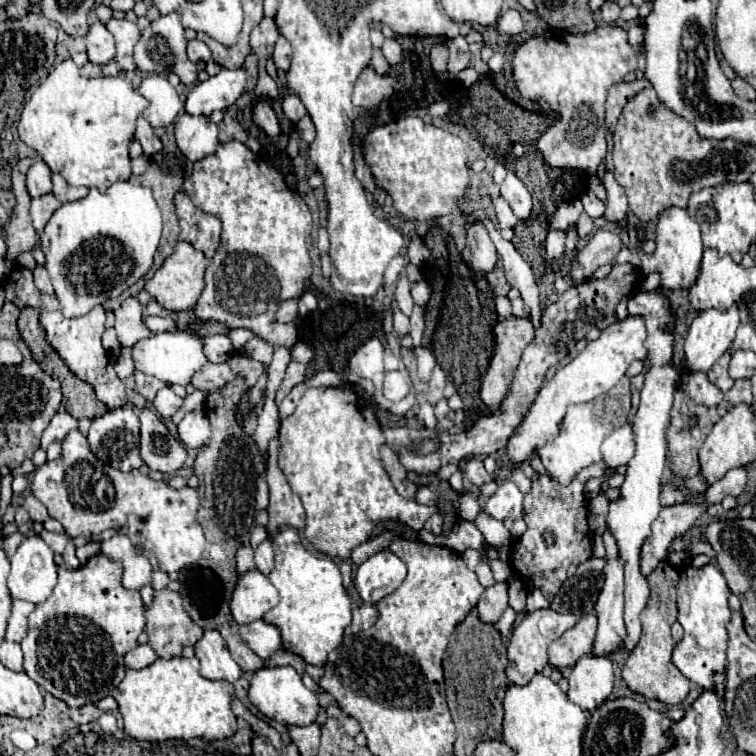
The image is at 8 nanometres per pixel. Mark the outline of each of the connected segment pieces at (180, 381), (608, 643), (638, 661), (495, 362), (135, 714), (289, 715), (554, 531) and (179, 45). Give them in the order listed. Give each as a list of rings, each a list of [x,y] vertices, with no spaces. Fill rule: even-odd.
[[[176,327],[174,331],[152,333],[148,339],[140,339],[132,347],[132,357],[134,367],[138,371],[152,375],[160,381],[166,381],[170,385],[182,385],[182,387],[186,387],[192,381],[194,373],[198,373],[208,363],[204,355],[204,343],[196,327]]]
[[[620,557],[608,559],[604,567],[604,587],[596,601],[598,633],[594,655],[608,655],[616,651],[626,637],[626,627],[622,621],[624,611],[624,561]]]
[[[662,561],[650,575],[648,575],[648,585],[650,585],[650,599],[646,609],[642,611],[642,639],[638,647],[630,653],[622,677],[630,691],[644,695],[646,699],[658,699],[666,705],[678,705],[686,699],[690,691],[690,679],[686,679],[676,665],[672,663],[672,649],[674,641],[670,637],[670,627],[676,621],[676,583],[678,583],[678,569]]]
[[[512,317],[512,319],[500,321],[494,327],[494,337],[496,337],[496,351],[480,389],[480,399],[490,409],[498,409],[500,401],[504,399],[510,387],[514,369],[520,363],[522,351],[534,337],[534,327],[530,319]]]
[[[172,657],[156,659],[146,669],[128,669],[112,697],[124,719],[124,731],[138,741],[166,741],[202,737],[208,741],[226,739],[236,731],[236,715],[230,709],[226,681],[210,681],[200,675],[198,659]]]
[[[264,665],[254,671],[254,677],[250,681],[250,691],[248,691],[250,703],[266,717],[286,723],[286,725],[310,725],[316,721],[318,713],[318,699],[316,695],[302,685],[300,675],[296,673],[294,667],[282,665],[282,667],[270,667]]]
[[[596,463],[582,469],[568,487],[560,487],[548,475],[536,473],[532,479],[532,489],[524,495],[524,521],[528,525],[526,533],[514,541],[512,569],[528,585],[542,589],[544,597],[552,599],[568,577],[570,565],[580,565],[592,557],[592,533],[588,527],[588,501],[584,487],[588,479],[602,477],[606,473],[606,463]]]
[[[180,13],[162,15],[160,19],[152,21],[152,23],[142,31],[142,37],[140,37],[138,45],[134,47],[136,67],[138,67],[142,73],[154,73],[154,75],[176,73],[184,85],[194,85],[194,83],[198,81],[198,77],[196,77],[196,65],[188,59],[188,55],[186,55],[186,45],[188,45],[188,39],[184,37],[184,27],[182,27],[182,23],[180,23]]]

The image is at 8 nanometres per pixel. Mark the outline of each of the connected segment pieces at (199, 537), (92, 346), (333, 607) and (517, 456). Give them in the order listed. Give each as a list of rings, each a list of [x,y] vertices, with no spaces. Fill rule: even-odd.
[[[74,429],[66,435],[62,441],[62,453],[56,461],[48,461],[42,467],[34,471],[30,491],[36,499],[40,499],[50,517],[60,521],[64,525],[66,535],[80,537],[80,535],[100,535],[106,529],[122,529],[126,525],[126,535],[132,543],[142,545],[144,549],[152,551],[158,559],[158,567],[164,573],[180,571],[192,563],[196,563],[202,557],[202,547],[206,543],[202,527],[196,523],[196,509],[198,509],[198,493],[196,489],[184,487],[180,491],[174,491],[166,485],[166,481],[152,481],[148,475],[142,475],[140,471],[120,471],[110,467],[108,463],[102,463],[96,459],[96,455],[90,451],[90,445],[86,437]]]
[[[42,295],[42,305],[40,305],[40,325],[46,331],[46,339],[50,345],[58,351],[58,355],[64,359],[64,363],[78,375],[82,381],[90,383],[102,403],[108,405],[108,409],[122,407],[126,403],[126,387],[124,383],[116,377],[114,367],[110,363],[110,357],[106,349],[102,347],[102,333],[104,333],[104,321],[106,321],[106,311],[102,305],[97,305],[82,317],[66,319],[60,311],[60,303],[56,295]]]
[[[282,529],[282,531],[278,531],[278,535],[272,537],[272,549],[274,549],[276,567],[270,573],[270,583],[278,589],[280,603],[264,615],[264,621],[280,627],[282,639],[284,639],[288,651],[300,655],[306,663],[322,667],[326,663],[328,653],[334,651],[342,643],[344,629],[352,623],[352,597],[346,591],[346,587],[342,585],[340,569],[332,561],[332,557],[328,557],[324,553],[308,551],[302,545],[302,539],[300,539],[296,529]]]
[[[628,315],[626,319],[616,321],[608,329],[604,329],[602,335],[596,341],[590,341],[574,361],[570,361],[552,379],[548,379],[542,385],[526,419],[508,441],[506,461],[510,463],[510,467],[518,467],[518,463],[530,459],[536,453],[536,449],[542,443],[546,443],[546,439],[552,439],[554,435],[558,435],[558,427],[568,405],[592,401],[598,395],[608,393],[618,383],[618,379],[624,377],[628,365],[634,359],[646,359],[648,349],[644,341],[646,341],[646,319],[640,315]]]

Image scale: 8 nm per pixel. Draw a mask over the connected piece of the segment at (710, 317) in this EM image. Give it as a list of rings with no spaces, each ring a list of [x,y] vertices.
[[[736,305],[724,313],[718,309],[700,311],[692,321],[684,341],[688,369],[708,371],[718,357],[730,349],[738,325],[740,313]]]

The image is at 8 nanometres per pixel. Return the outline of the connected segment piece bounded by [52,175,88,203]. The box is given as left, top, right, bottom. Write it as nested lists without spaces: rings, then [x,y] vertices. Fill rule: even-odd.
[[[52,175],[52,181],[54,181],[54,195],[60,203],[66,203],[66,201],[76,201],[76,199],[82,199],[88,195],[88,189],[86,187],[74,187],[70,185],[62,175]]]

